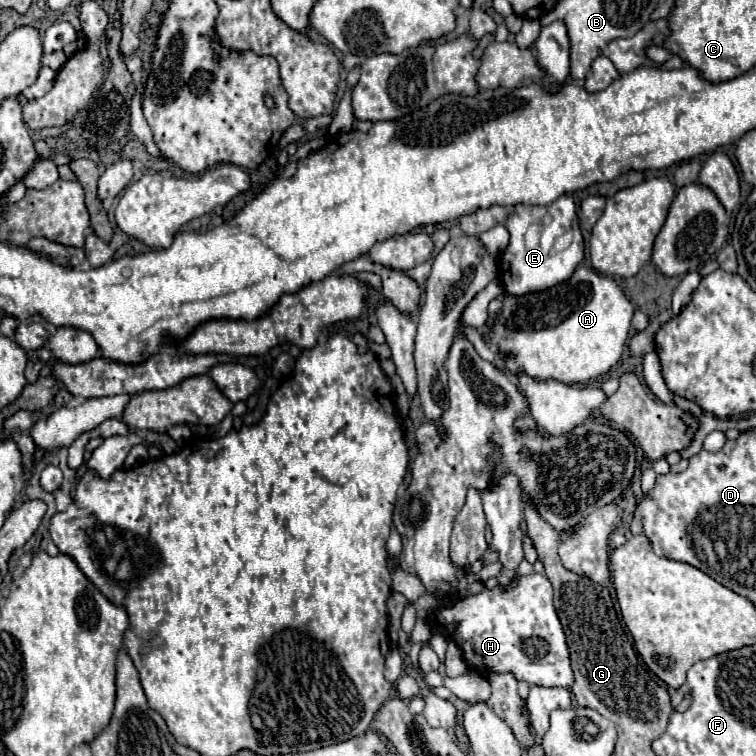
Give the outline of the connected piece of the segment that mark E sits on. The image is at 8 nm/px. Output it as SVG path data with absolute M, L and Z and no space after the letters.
M566 196L558 198L548 206L524 206L524 204L514 206L514 210L506 220L510 242L500 256L502 260L498 262L498 278L504 286L504 292L510 296L526 296L566 282L584 258L584 244L582 240L572 240L570 246L556 248L556 242L562 236L574 232L576 226L578 226L576 204L572 198Z

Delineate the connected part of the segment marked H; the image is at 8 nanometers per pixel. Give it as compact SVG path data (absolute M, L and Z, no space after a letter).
M518 574L510 580L508 588L496 584L492 590L482 588L478 594L450 596L428 614L428 624L434 632L456 636L466 664L484 676L490 672L510 672L516 680L524 680L530 686L570 688L574 674L552 594L554 588L544 574Z

